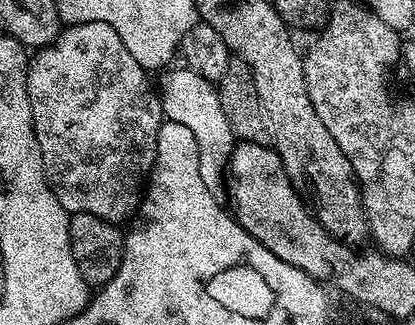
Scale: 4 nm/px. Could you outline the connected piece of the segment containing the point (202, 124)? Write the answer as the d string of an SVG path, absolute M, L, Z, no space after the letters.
M188 66L180 67L173 68L170 72L165 72L161 76L161 88L159 84L161 111L165 120L179 122L183 126L187 126L187 130L191 130L191 134L195 134L195 142L199 142L199 174L203 174L203 183L207 186L207 190L211 190L214 196L221 198L224 197L224 192L225 195L227 192L226 169L229 167L235 137L231 126L227 122L227 114L223 114L223 106L216 87L202 76L196 76Z

